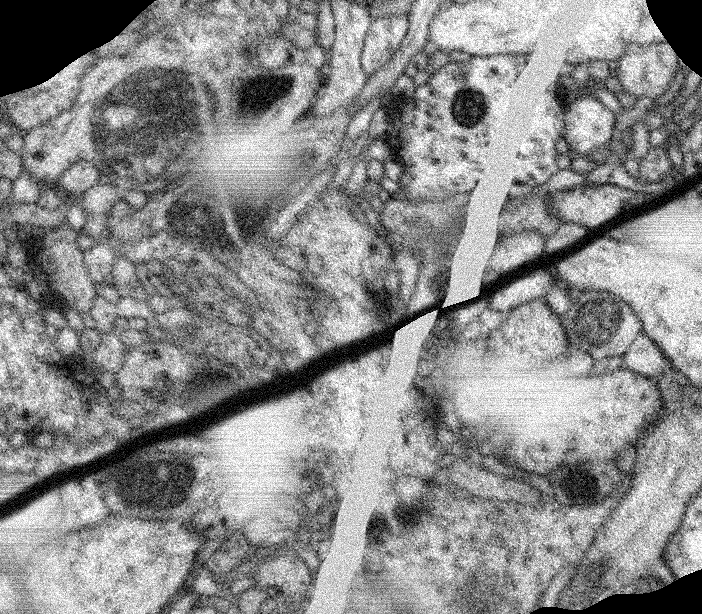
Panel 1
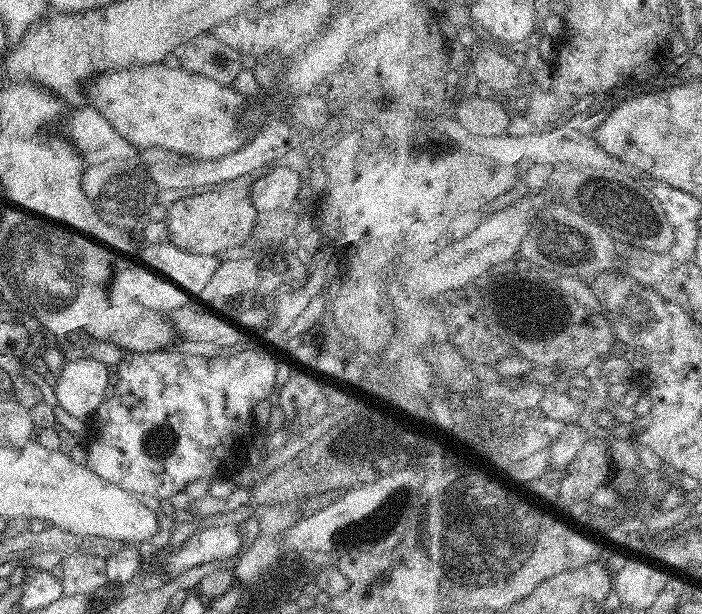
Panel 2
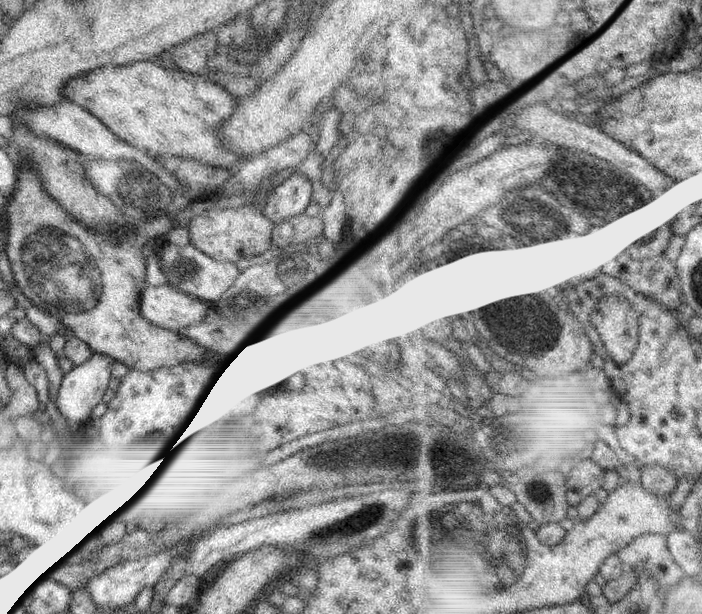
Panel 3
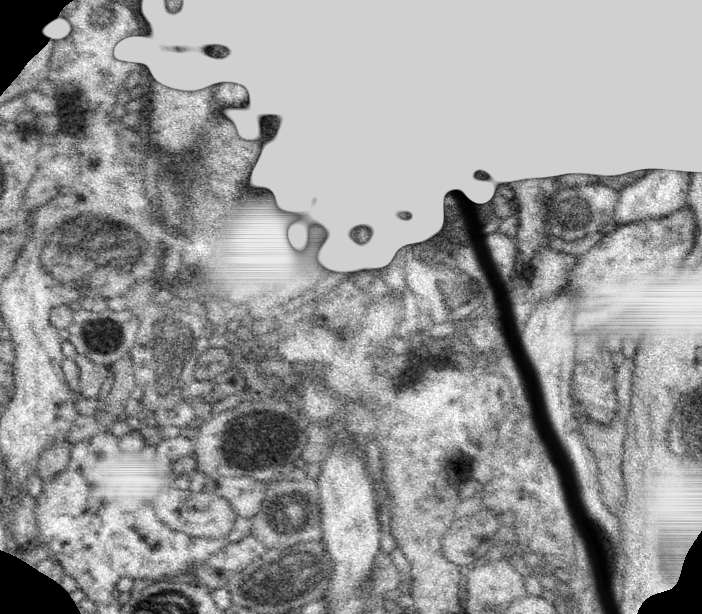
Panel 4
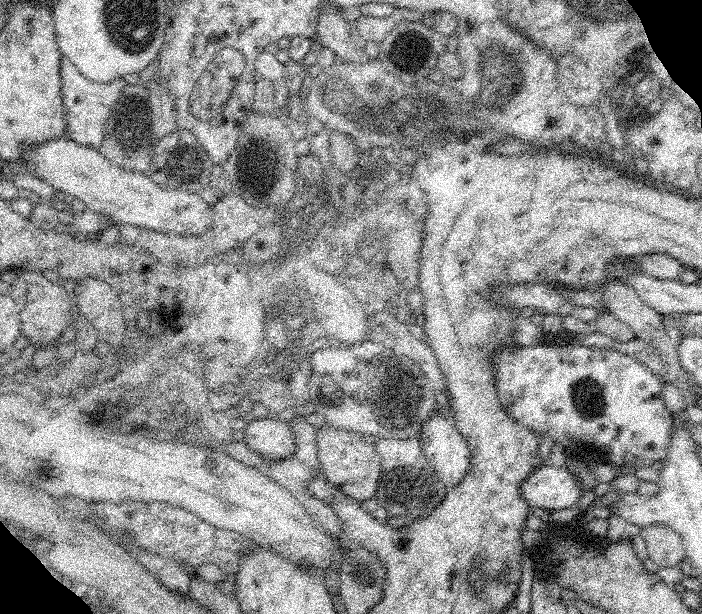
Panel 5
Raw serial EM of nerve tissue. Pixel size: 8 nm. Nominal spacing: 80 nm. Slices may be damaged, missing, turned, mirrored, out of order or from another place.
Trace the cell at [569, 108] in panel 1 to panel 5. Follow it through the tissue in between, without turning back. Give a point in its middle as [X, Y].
[549, 487]

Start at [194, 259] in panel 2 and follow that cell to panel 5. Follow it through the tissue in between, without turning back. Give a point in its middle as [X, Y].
[408, 485]

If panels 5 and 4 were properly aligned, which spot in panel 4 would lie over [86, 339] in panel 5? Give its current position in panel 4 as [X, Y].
[510, 537]

